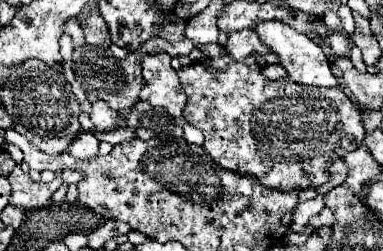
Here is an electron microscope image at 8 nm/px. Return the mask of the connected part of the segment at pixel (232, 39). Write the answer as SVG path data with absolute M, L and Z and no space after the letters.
M241 29L241 31L233 31L233 33L227 33L227 43L223 45L227 55L233 59L233 61L243 61L249 53L267 53L267 49L263 47L263 43L259 41L259 37L249 31L249 29Z

